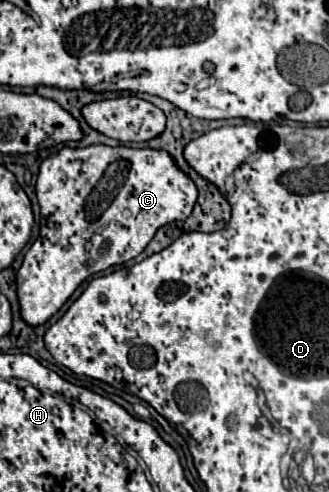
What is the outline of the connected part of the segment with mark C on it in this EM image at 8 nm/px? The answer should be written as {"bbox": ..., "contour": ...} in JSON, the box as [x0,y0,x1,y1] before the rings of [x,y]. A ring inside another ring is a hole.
{"bbox":[17,144,197,326],"contour":[[[97,144],[97,146],[85,146],[85,148],[61,148],[57,154],[53,156],[47,156],[41,166],[39,166],[39,174],[37,174],[37,186],[35,186],[35,192],[37,192],[37,200],[39,200],[39,206],[41,206],[41,232],[39,232],[39,238],[33,242],[33,246],[25,252],[25,258],[23,258],[23,264],[21,268],[17,270],[17,298],[19,298],[19,306],[21,306],[21,318],[23,322],[27,322],[29,326],[41,326],[45,324],[67,300],[69,296],[73,294],[73,290],[89,276],[97,274],[97,272],[103,272],[107,270],[109,266],[115,266],[115,264],[125,264],[129,260],[133,260],[137,254],[141,254],[145,250],[145,246],[151,242],[151,238],[155,236],[155,232],[169,224],[169,222],[175,222],[175,220],[185,220],[191,212],[193,212],[193,206],[197,202],[197,186],[193,184],[193,180],[177,166],[177,162],[171,158],[169,152],[165,150],[153,150],[153,148],[127,148],[127,146],[117,146],[117,148],[111,148],[111,146],[105,146],[105,144]]]}

